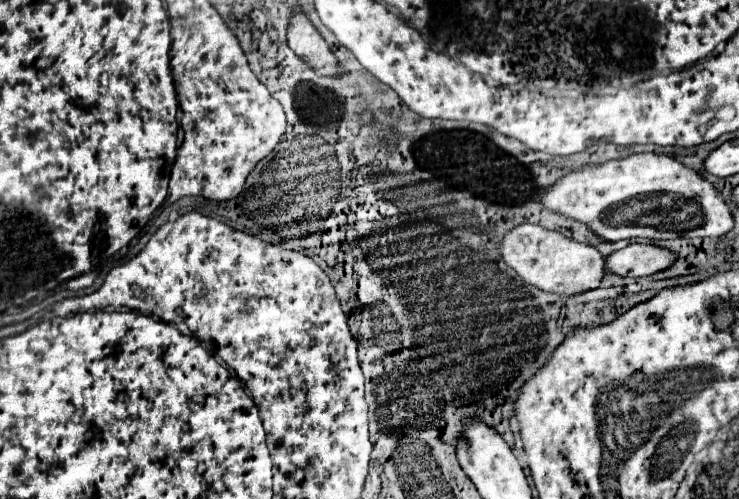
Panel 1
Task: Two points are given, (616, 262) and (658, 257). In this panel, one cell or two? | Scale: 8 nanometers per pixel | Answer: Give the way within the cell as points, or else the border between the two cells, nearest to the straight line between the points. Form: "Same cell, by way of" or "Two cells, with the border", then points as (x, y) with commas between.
Same cell, by way of (637, 262)

